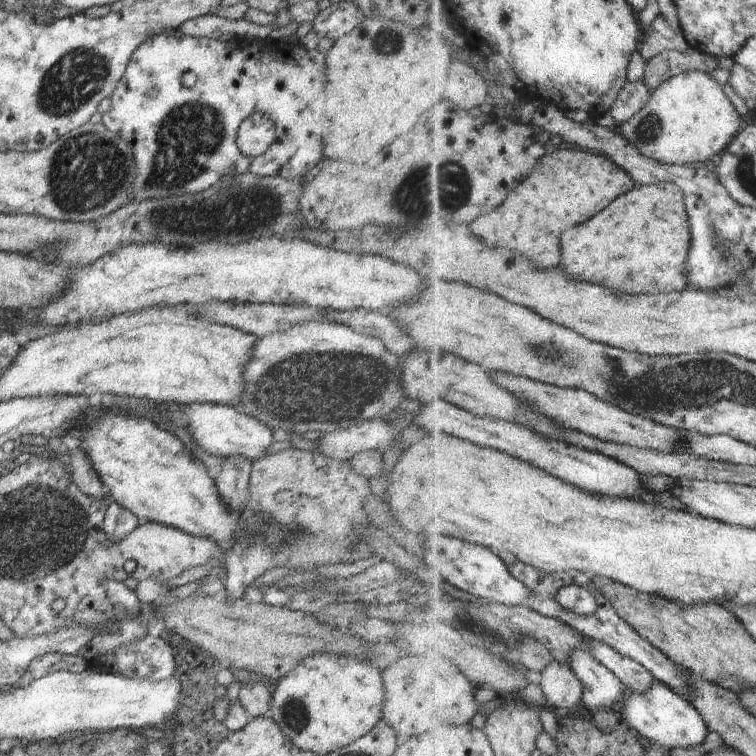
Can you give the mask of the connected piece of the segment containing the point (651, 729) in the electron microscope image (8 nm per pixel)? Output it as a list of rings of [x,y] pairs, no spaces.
[[[656,682],[648,692],[636,692],[636,688],[626,686],[626,696],[620,702],[619,715],[645,738],[662,744],[664,748],[696,748],[706,742],[711,729],[707,720],[700,714],[699,709],[692,704],[690,698],[676,692],[672,686],[663,682]]]

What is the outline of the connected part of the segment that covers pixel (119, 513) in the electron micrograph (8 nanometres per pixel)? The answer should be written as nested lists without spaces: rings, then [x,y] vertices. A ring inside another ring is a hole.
[[[112,500],[105,510],[105,517],[100,528],[110,542],[120,542],[140,523],[141,520],[132,511],[122,508],[122,505]]]

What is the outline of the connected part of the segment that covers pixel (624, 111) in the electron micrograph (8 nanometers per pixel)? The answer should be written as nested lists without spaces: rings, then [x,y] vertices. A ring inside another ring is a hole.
[[[644,80],[629,82],[610,112],[618,127],[620,128],[623,123],[632,120],[636,114],[642,112],[652,97],[653,92]]]

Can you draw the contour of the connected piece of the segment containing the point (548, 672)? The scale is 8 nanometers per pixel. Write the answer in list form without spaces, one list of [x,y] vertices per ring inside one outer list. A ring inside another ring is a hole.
[[[554,660],[544,672],[538,676],[546,700],[557,708],[569,708],[576,711],[584,698],[582,680],[571,665]]]

